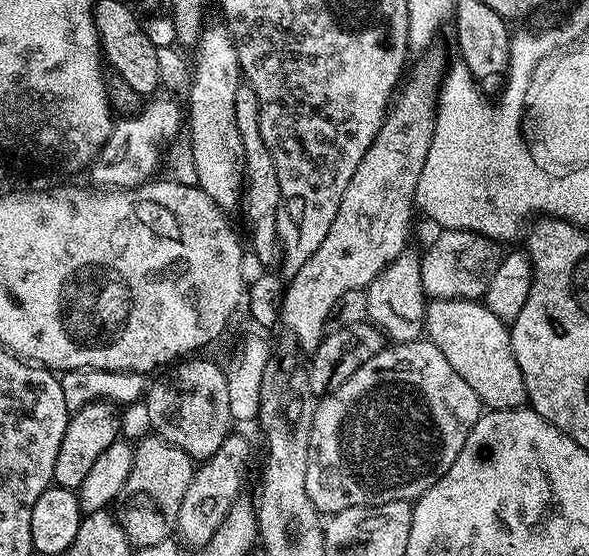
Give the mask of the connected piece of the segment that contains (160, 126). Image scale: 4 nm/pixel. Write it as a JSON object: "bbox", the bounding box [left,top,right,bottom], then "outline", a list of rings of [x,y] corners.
{"bbox":[89,96,184,189],"outline":[[[155,96],[143,104],[139,113],[133,117],[122,117],[113,122],[110,133],[106,137],[106,142],[98,150],[89,166],[90,177],[95,186],[109,187],[110,189],[135,189],[137,185],[144,185],[155,176],[158,164],[162,161],[162,152],[166,149],[166,144],[178,133],[178,128],[183,128],[184,113],[178,110],[178,105],[170,97]]]}

